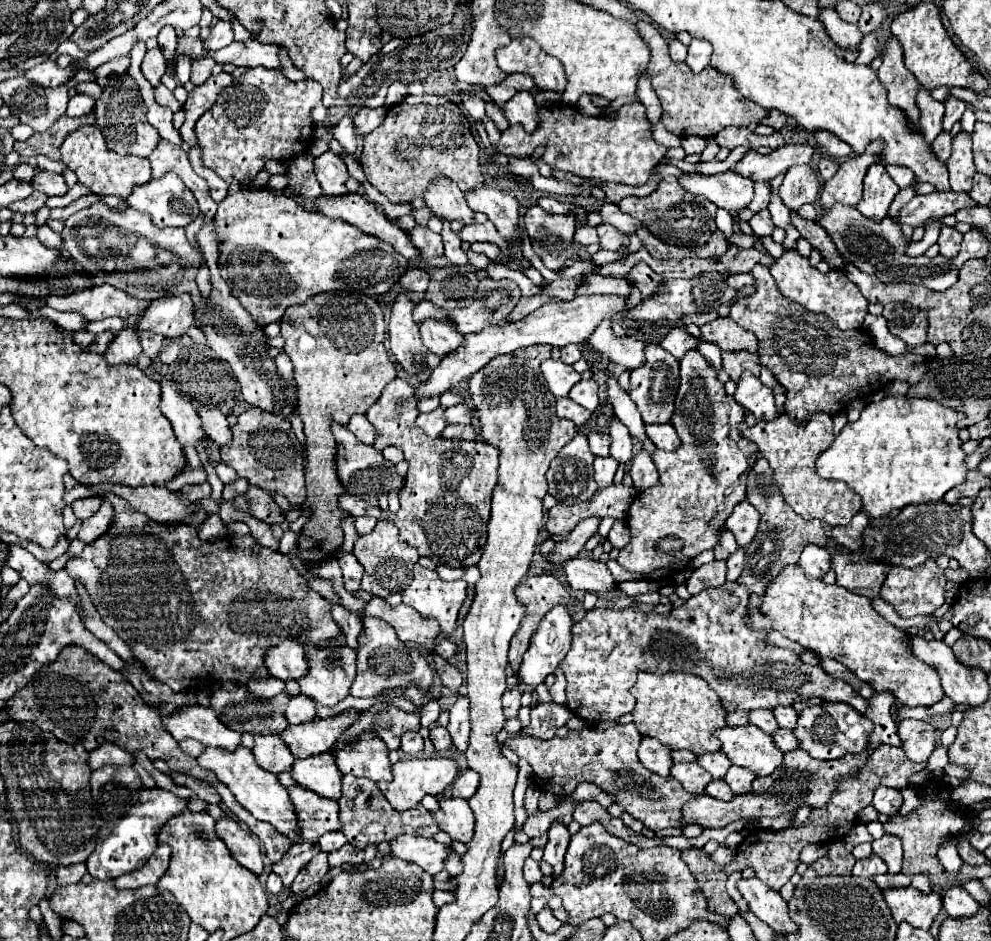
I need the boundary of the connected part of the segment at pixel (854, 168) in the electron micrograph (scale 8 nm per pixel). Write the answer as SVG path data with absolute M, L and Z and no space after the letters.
M882 140L868 144L868 150L860 156L852 156L840 164L840 170L824 182L820 204L822 208L832 206L834 202L842 202L848 206L856 206L862 198L862 178L870 164L882 162Z

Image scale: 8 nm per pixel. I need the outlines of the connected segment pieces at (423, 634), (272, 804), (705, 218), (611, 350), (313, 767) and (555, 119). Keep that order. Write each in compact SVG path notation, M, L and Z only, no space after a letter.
M372 598L364 610L364 616L378 616L386 620L402 642L414 642L426 650L436 648L436 640L440 636L440 626L432 618L420 616L414 608L406 604L390 606L382 598Z
M240 746L234 754L226 754L226 750L210 750L210 748L206 748L206 752L198 758L198 764L212 770L212 772L216 772L218 780L230 788L236 802L244 810L248 810L256 820L272 824L280 834L290 838L290 842L294 842L294 844L300 842L298 840L298 836L300 836L298 834L298 816L296 816L292 800L288 798L286 788L278 782L278 778L274 774L266 774L266 770L262 770L254 762L252 750Z
M666 176L664 182L658 186L656 194L650 194L646 198L628 196L618 206L622 212L638 218L658 240L672 246L702 246L716 232L714 218L718 206L704 196L690 194L674 176Z
M605 318L600 322L596 332L590 336L592 348L596 348L602 356L608 360L626 366L628 370L634 370L646 362L644 348L646 342L640 342L636 338L618 338L614 336L611 328L611 320Z
M316 754L314 758L304 758L294 762L292 778L328 800L340 800L342 796L342 774L336 770L334 758L330 754Z
M640 102L624 104L616 118L590 118L576 108L564 104L552 104L542 108L542 124L534 134L528 134L520 124L502 132L498 143L492 143L498 154L528 158L534 148L546 146L544 162L564 172L572 172L582 178L614 180L628 186L642 186L648 182L654 166L666 156L668 148L652 140L652 124L644 114Z

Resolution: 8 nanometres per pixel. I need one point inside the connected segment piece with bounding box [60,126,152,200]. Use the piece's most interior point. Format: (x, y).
(84, 152)

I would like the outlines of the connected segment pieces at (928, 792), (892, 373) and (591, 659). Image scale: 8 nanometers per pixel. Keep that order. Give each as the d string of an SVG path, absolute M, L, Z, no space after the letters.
M930 778L926 784L922 784L918 790L918 798L922 800L922 806L908 812L906 816L890 816L884 824L884 830L886 834L898 836L904 844L904 874L934 876L944 872L940 860L936 858L942 840L948 836L958 836L966 828L966 824L970 826L970 822L966 820L966 808L952 800L952 790L942 778Z
M756 264L752 270L756 278L756 292L740 298L730 308L730 318L742 328L756 334L760 340L758 354L762 366L766 366L786 388L784 412L796 422L806 424L812 414L826 412L838 414L852 400L866 398L868 392L880 392L892 380L918 382L926 372L926 358L906 352L902 356L890 356L878 350L864 328L838 330L824 314L814 314L804 306L784 298L770 274L770 268Z
M726 582L718 590L704 590L702 594L686 600L684 606L668 612L668 614L642 614L634 608L594 608L590 610L582 622L572 626L572 646L566 658L560 662L560 670L566 676L568 702L566 706L574 716L600 722L600 720L618 720L620 716L632 712L634 698L630 688L636 682L638 672L690 672L702 676L712 690L720 696L720 702L726 712L734 710L758 710L758 708L776 708L776 706L792 706L794 702L820 698L822 702L844 702L858 710L860 714L868 708L866 700L858 698L854 690L828 674L822 674L820 666L804 664L798 654L792 650L776 648L766 642L766 630L752 630L748 626L750 614L750 592L738 582Z

